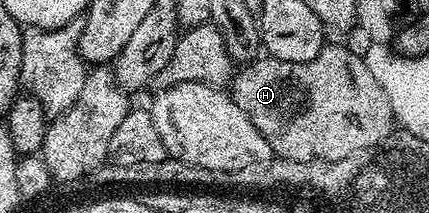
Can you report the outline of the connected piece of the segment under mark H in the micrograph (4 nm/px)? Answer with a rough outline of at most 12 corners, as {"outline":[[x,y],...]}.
{"outline":[[260,56],[230,95],[276,158],[347,160],[394,130],[363,57]]}

